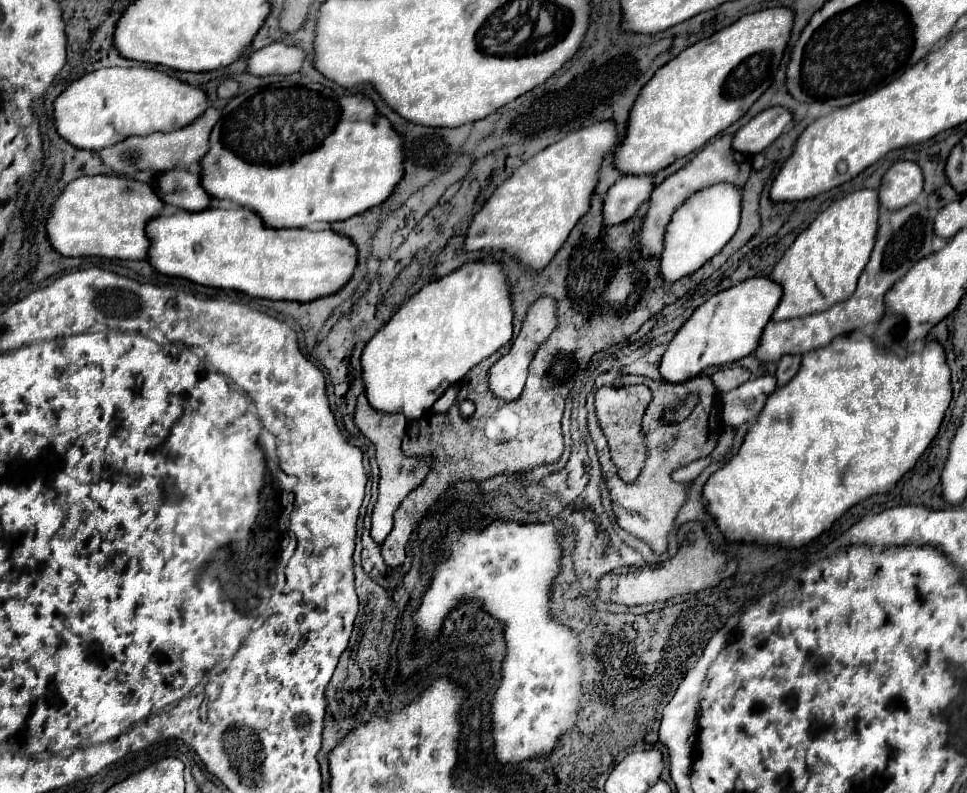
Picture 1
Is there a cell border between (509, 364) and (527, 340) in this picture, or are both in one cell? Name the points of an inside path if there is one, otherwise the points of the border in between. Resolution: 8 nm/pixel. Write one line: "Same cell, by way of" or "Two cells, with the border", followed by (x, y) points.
Same cell, by way of (520, 352)

